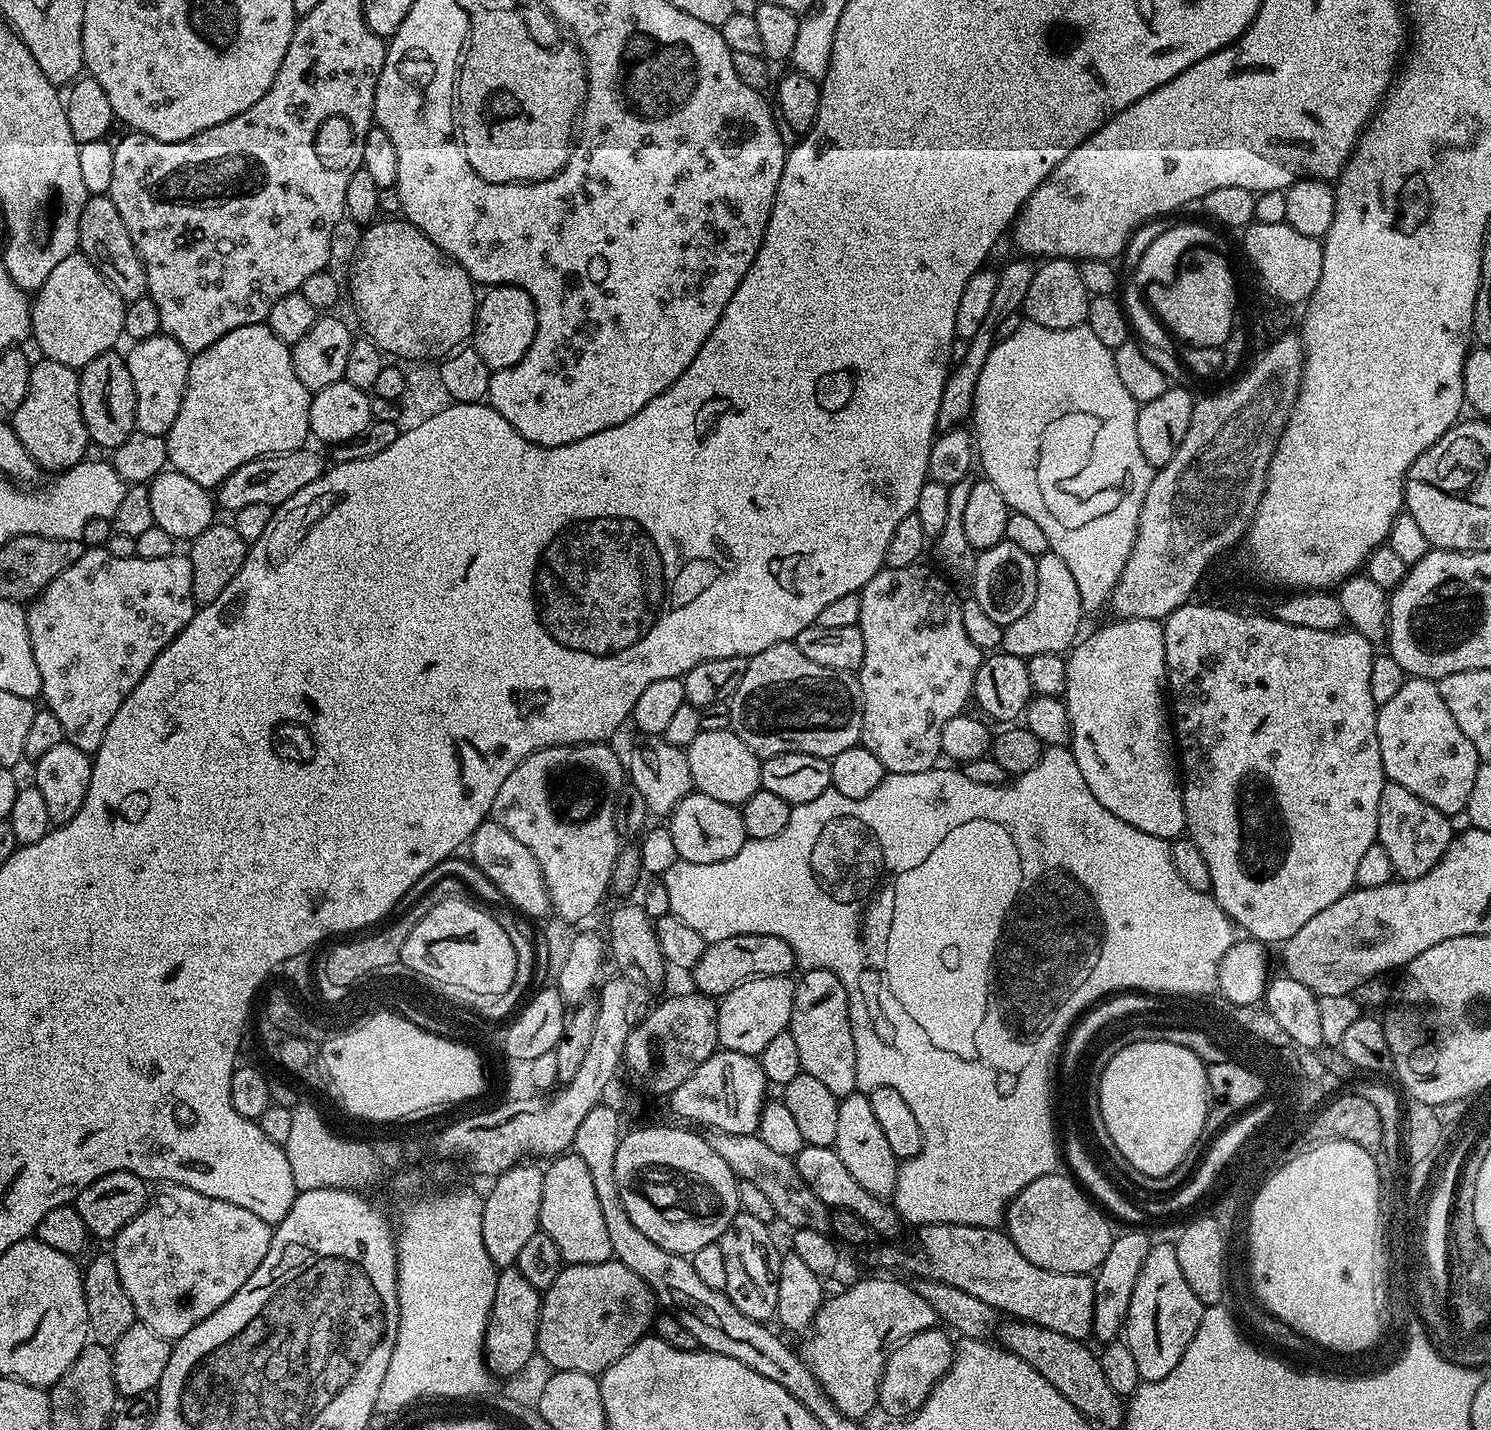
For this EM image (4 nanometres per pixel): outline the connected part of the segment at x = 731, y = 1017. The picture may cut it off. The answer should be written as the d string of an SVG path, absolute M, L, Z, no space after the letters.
M791 975L786 976L755 976L753 980L742 982L734 990L730 990L718 1004L718 1038L719 1047L725 1052L737 1052L747 1056L759 1057L762 1050L774 1037L789 1031L788 1023L794 1010L794 994L796 980Z

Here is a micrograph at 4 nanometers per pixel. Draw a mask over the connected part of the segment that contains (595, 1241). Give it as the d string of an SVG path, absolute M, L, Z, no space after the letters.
M561 1154L549 1164L552 1165L544 1168L539 1231L554 1238L565 1265L613 1259L610 1237L606 1234L608 1227L602 1218L589 1167L575 1154Z

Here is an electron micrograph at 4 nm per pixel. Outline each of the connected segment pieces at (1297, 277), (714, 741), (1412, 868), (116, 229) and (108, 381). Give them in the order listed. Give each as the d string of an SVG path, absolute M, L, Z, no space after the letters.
M1287 222L1282 224L1258 224L1251 223L1243 229L1244 252L1248 255L1250 263L1256 267L1260 280L1269 288L1275 299L1291 306L1303 305L1314 294L1318 286L1318 278L1322 278L1322 254L1324 245L1317 237L1298 234L1298 230L1291 228Z
M706 730L699 732L697 737L686 747L692 786L695 791L715 798L718 802L726 802L742 806L760 789L761 757L742 742L731 730Z
M1385 783L1382 798L1378 798L1378 843L1390 854L1392 871L1401 880L1422 878L1438 863L1454 839L1453 821L1434 806L1422 802L1418 794L1410 794L1406 786Z
M107 194L89 195L86 206L82 206L82 218L78 222L80 231L79 251L104 275L104 281L119 294L125 302L148 295L148 279L144 263L140 261L138 250L114 206L112 197Z
M119 351L104 352L94 362L79 369L80 405L82 418L88 427L88 439L105 450L122 446L126 438L136 431L136 395L130 378L128 361Z

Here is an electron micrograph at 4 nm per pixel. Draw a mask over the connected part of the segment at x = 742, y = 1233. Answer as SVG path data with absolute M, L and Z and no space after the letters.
M739 1212L726 1226L718 1243L722 1246L722 1259L726 1262L726 1286L722 1291L728 1295L730 1302L746 1314L746 1318L754 1318L768 1322L775 1317L778 1302L778 1270L780 1269L781 1249L776 1249L772 1241L773 1229L769 1225L758 1222L751 1214Z

